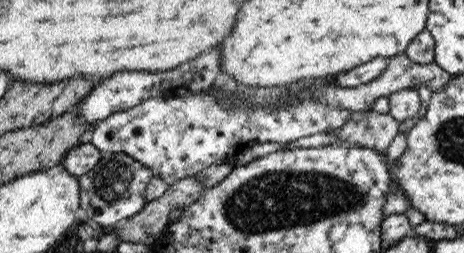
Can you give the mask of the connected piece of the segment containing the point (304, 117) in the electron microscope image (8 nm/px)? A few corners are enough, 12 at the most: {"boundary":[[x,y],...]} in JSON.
{"boundary":[[248,88],[150,98],[93,126],[101,152],[132,156],[168,185],[261,142],[339,128],[352,111]]}

